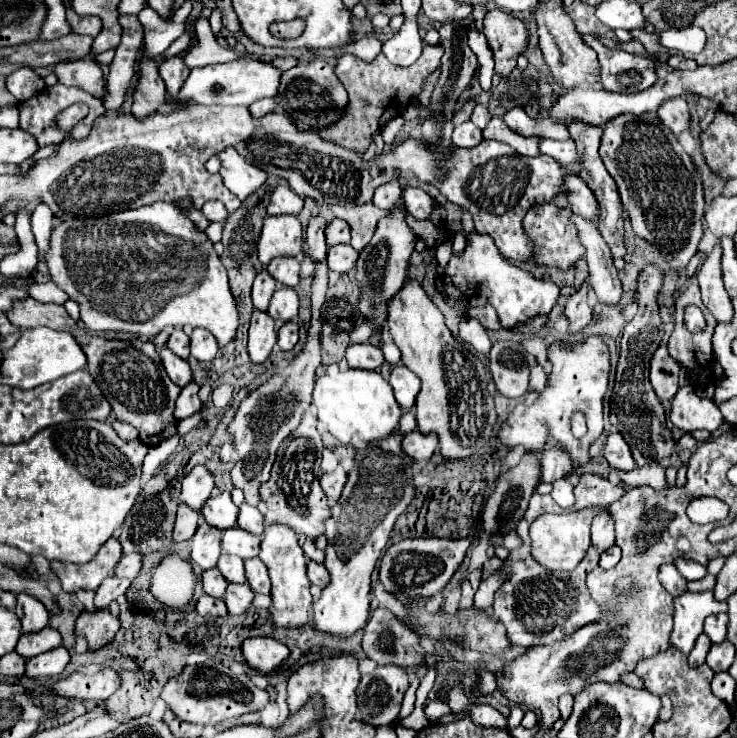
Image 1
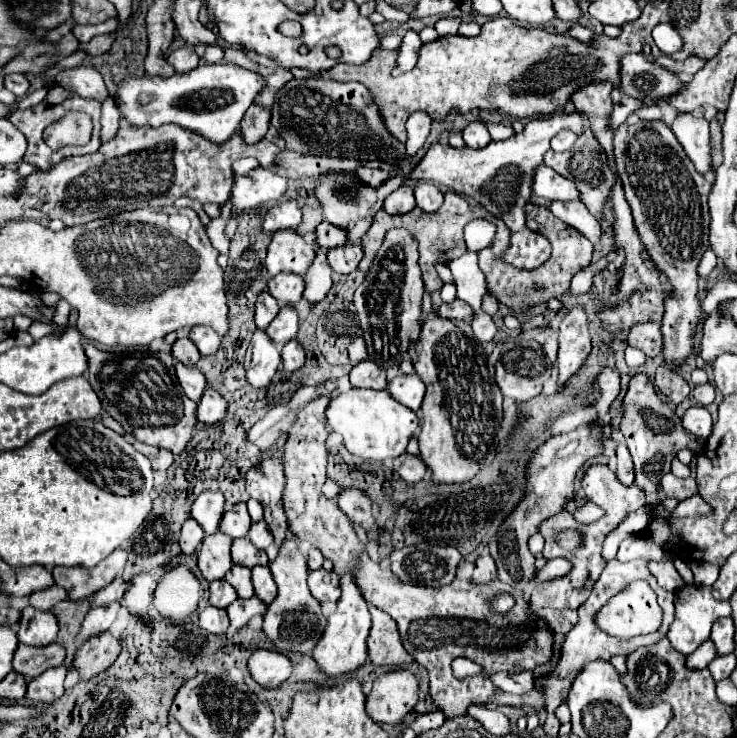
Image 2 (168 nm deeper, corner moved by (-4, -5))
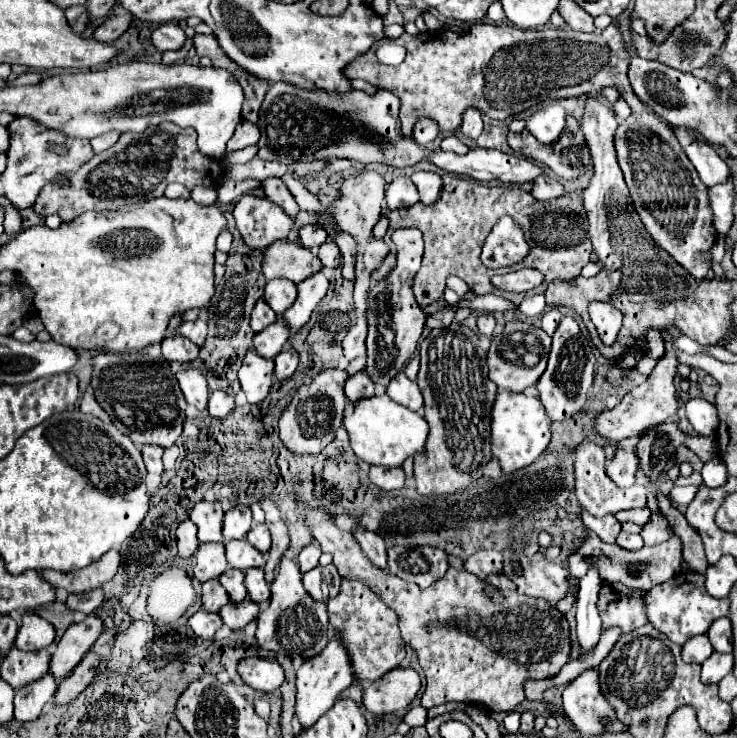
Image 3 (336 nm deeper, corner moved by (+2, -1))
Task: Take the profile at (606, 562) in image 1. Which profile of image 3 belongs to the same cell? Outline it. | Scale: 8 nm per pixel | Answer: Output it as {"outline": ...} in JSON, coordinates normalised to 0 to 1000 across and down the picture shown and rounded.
{"outline":[[[841,722],[836,736],[841,741],[847,741],[847,744],[868,744],[868,741],[874,741],[871,728],[868,725],[855,725],[855,722]]]}

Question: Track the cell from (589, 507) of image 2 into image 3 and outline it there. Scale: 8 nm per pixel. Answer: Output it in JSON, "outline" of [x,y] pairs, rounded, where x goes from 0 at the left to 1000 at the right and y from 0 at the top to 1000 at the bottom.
{"outline":[[[795,720],[790,738],[782,741],[779,752],[773,755],[771,774],[776,782],[792,782],[798,776],[798,768],[809,771],[814,776],[814,785],[822,790],[844,790],[852,798],[868,798],[868,801],[882,801],[887,793],[896,793],[906,785],[912,785],[923,774],[925,763],[925,738],[920,728],[909,728],[906,733],[887,738],[887,741],[871,741],[866,747],[852,747],[839,741],[836,736],[820,736],[811,730],[809,722]]]}

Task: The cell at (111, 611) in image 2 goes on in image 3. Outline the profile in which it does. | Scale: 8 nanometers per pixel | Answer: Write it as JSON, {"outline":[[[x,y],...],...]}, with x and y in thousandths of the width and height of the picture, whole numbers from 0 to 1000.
{"outline":[[[119,833],[117,844],[95,847],[68,888],[68,912],[76,923],[84,923],[111,896],[119,879],[138,858],[138,841],[130,833]]]}

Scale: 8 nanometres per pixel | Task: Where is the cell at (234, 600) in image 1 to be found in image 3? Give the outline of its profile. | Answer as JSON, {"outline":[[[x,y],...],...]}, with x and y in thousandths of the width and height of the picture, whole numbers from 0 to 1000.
{"outline":[[[331,812],[328,817],[307,817],[299,825],[299,836],[304,847],[309,847],[315,855],[323,855],[334,850],[339,841],[350,836],[350,820],[342,812]]]}

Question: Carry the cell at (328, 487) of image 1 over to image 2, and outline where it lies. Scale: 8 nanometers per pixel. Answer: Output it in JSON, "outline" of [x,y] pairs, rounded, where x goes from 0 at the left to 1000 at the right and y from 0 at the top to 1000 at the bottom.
{"outline":[[[467,660],[459,668],[459,687],[472,698],[472,703],[478,709],[486,709],[488,714],[494,714],[499,733],[510,736],[513,730],[513,711],[505,701],[505,690],[502,690],[502,673],[483,663],[483,660]]]}

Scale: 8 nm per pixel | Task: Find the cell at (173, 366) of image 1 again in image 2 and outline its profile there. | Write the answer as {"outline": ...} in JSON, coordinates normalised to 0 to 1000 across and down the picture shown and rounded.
{"outline":[[[239,492],[239,511],[242,511],[250,533],[261,543],[269,543],[274,538],[274,530],[280,527],[280,514],[266,497],[252,497],[247,492]]]}

